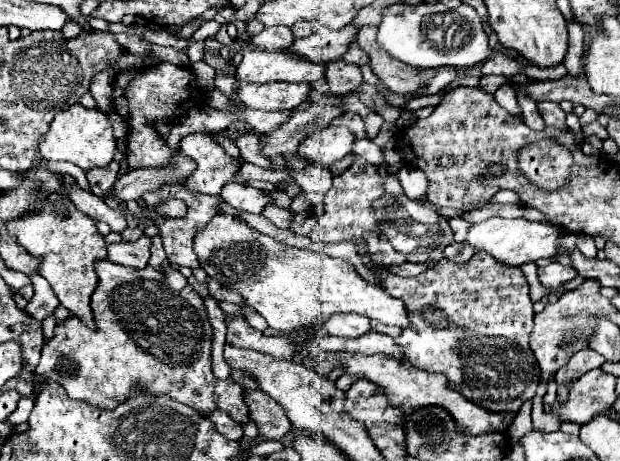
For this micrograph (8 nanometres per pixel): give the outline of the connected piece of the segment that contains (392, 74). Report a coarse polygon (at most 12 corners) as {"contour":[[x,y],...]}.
{"contour":[[363,26],[358,46],[392,93],[420,87],[420,69],[390,59],[376,43],[377,27]]}

